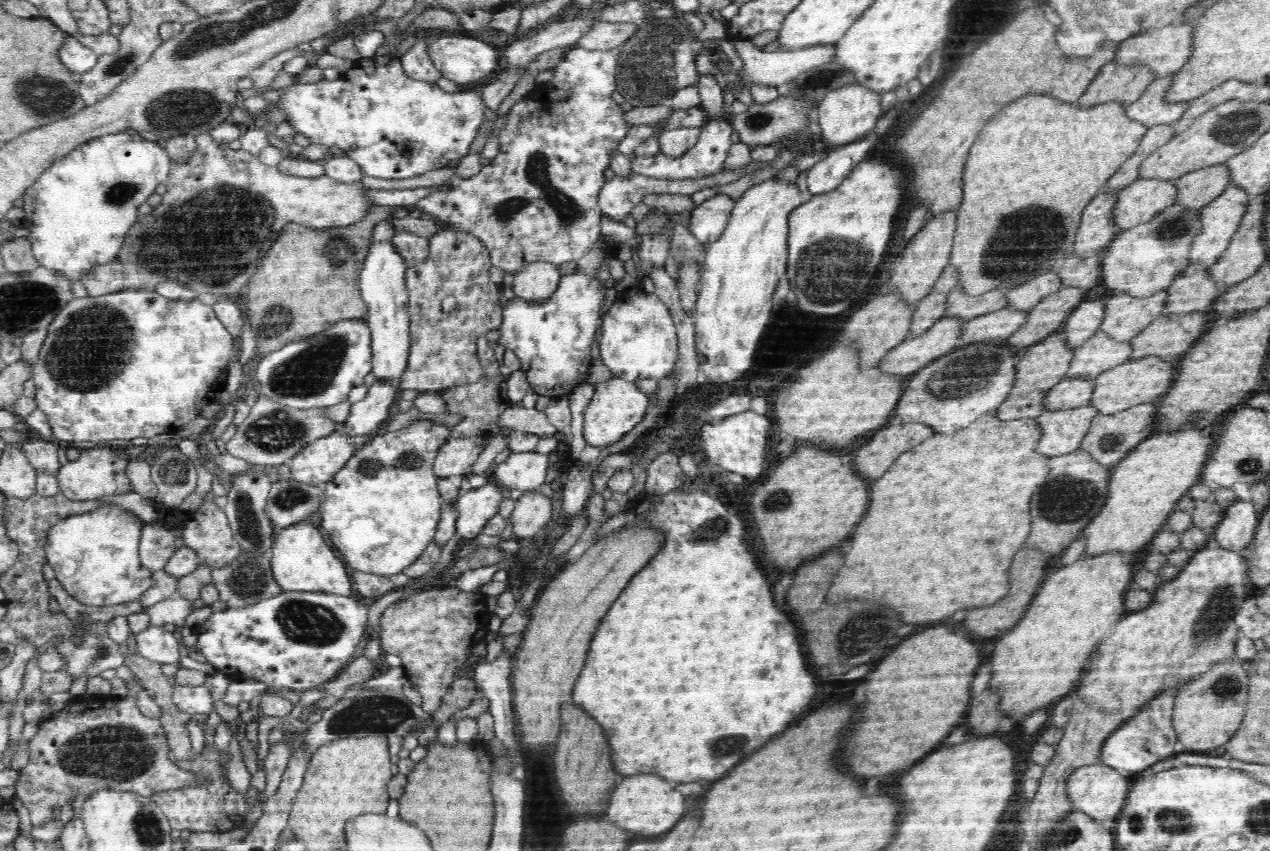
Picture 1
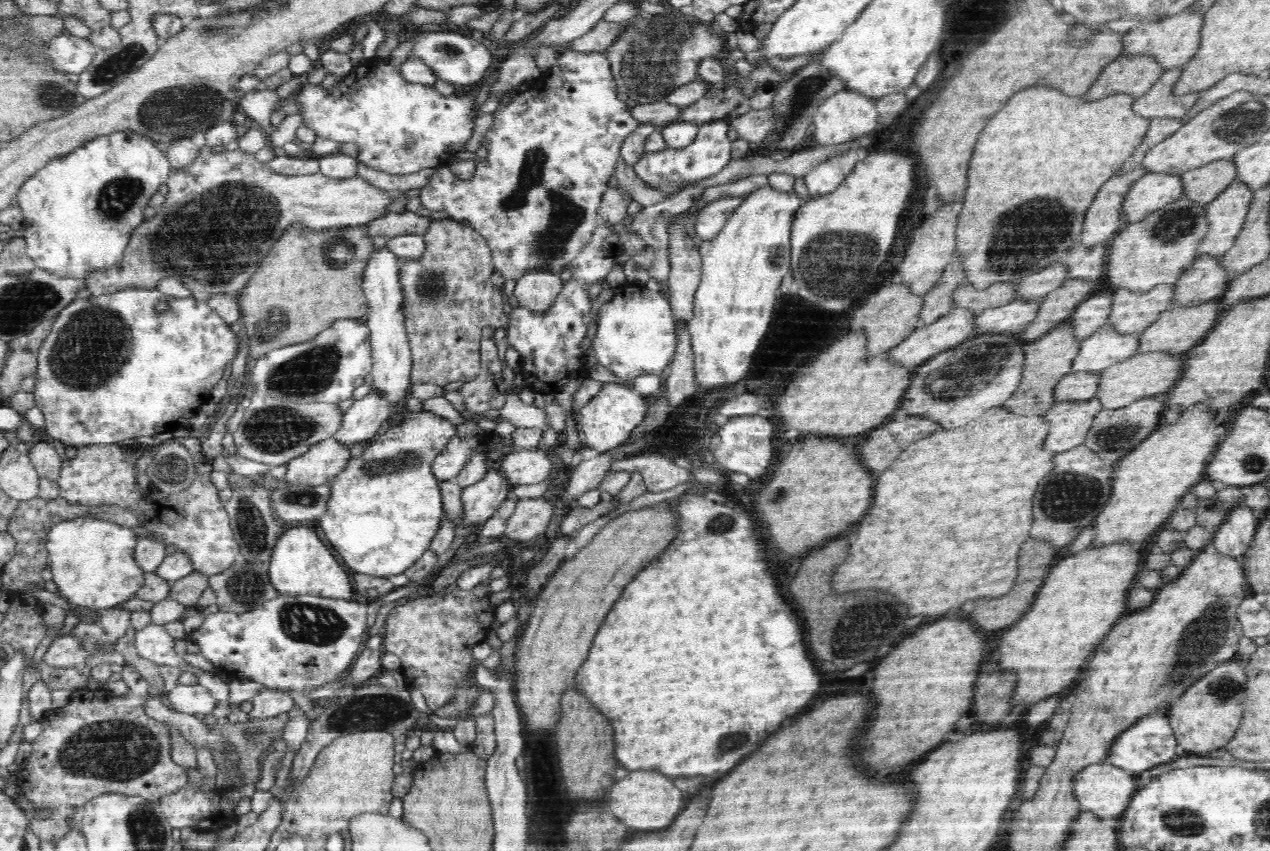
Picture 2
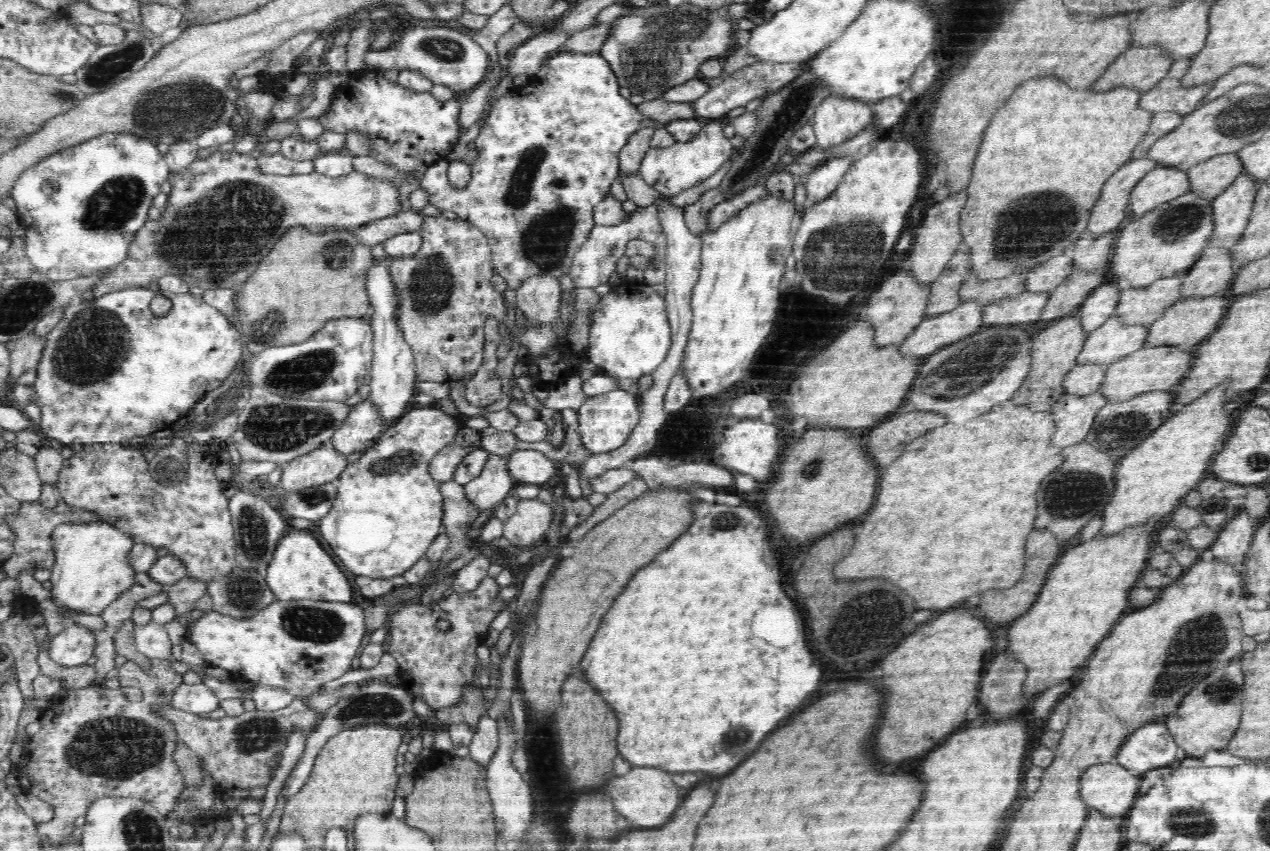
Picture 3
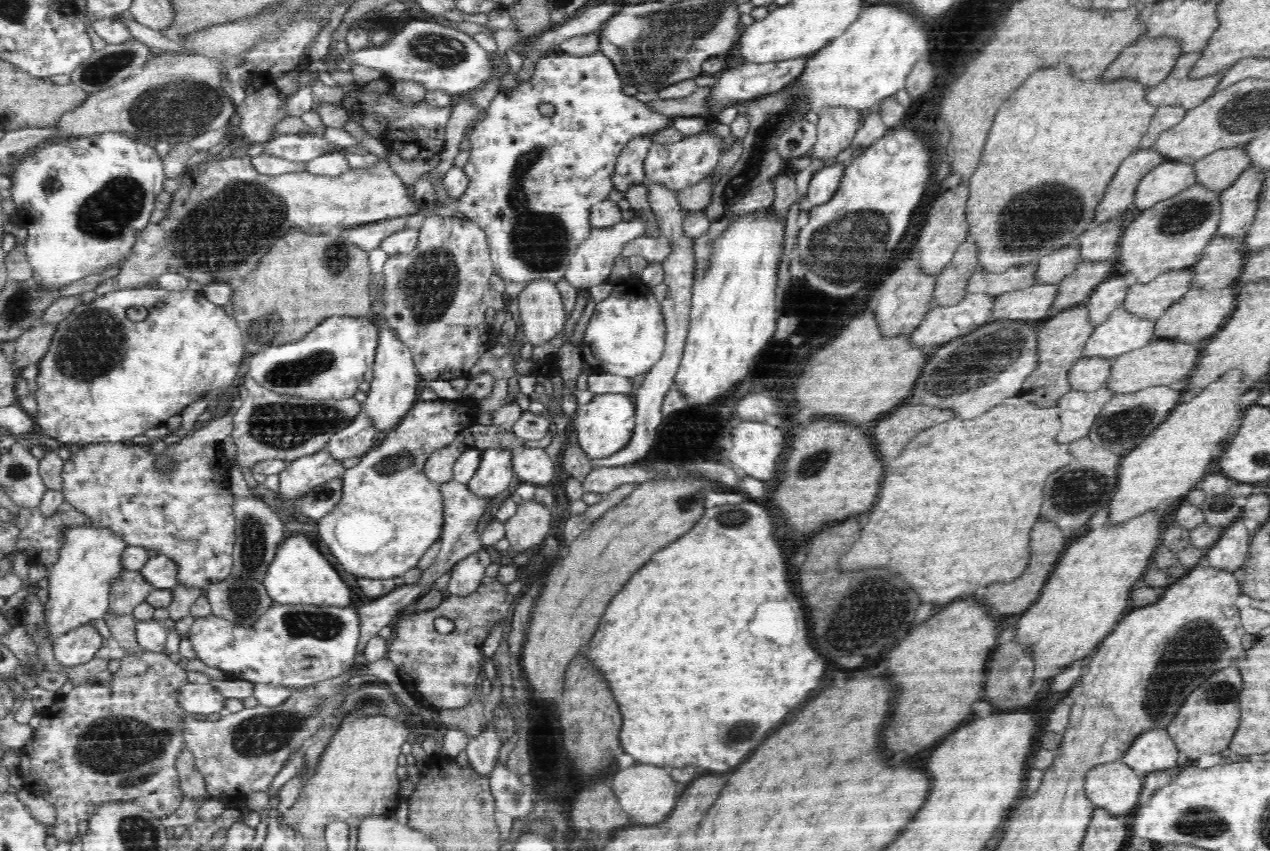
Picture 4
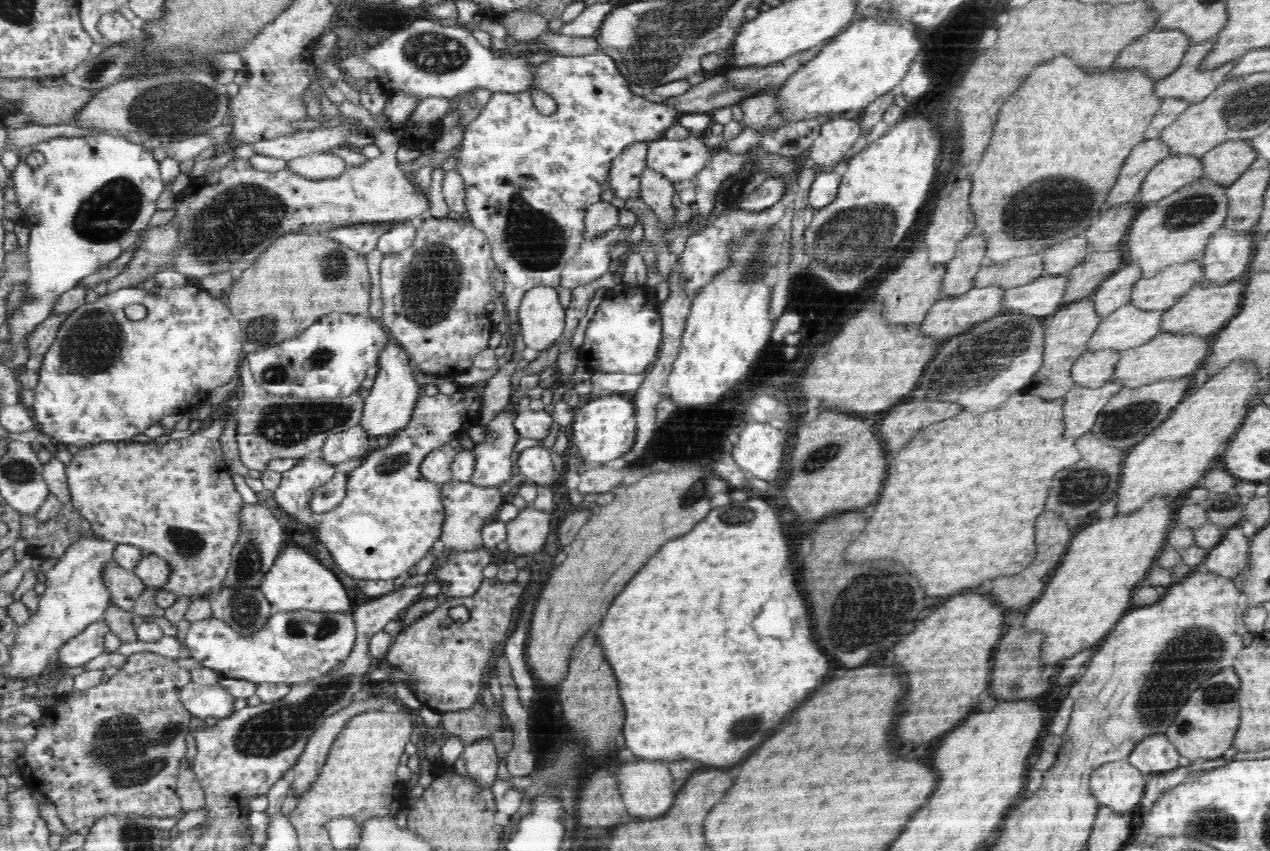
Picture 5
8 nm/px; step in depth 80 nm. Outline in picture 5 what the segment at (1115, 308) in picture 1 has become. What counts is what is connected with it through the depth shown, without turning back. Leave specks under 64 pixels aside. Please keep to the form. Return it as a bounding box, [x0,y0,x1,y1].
[1130,261,1204,311]

